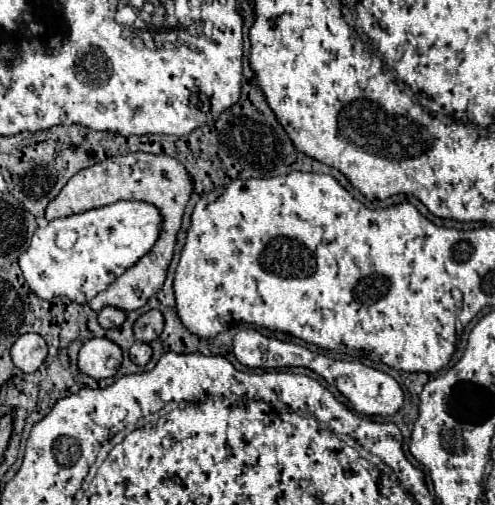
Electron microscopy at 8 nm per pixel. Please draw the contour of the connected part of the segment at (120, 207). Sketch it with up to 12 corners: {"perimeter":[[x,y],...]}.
{"perimeter":[[144,201],[54,219],[18,263],[42,299],[88,303],[156,243]]}

